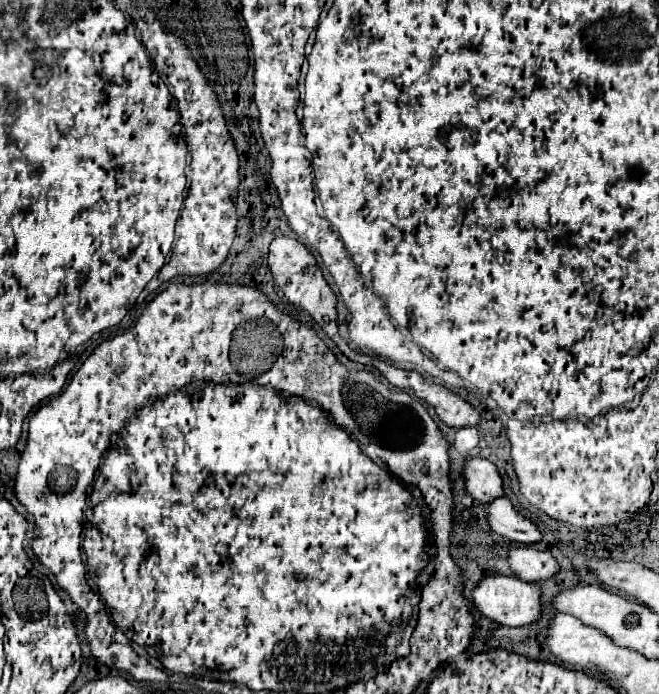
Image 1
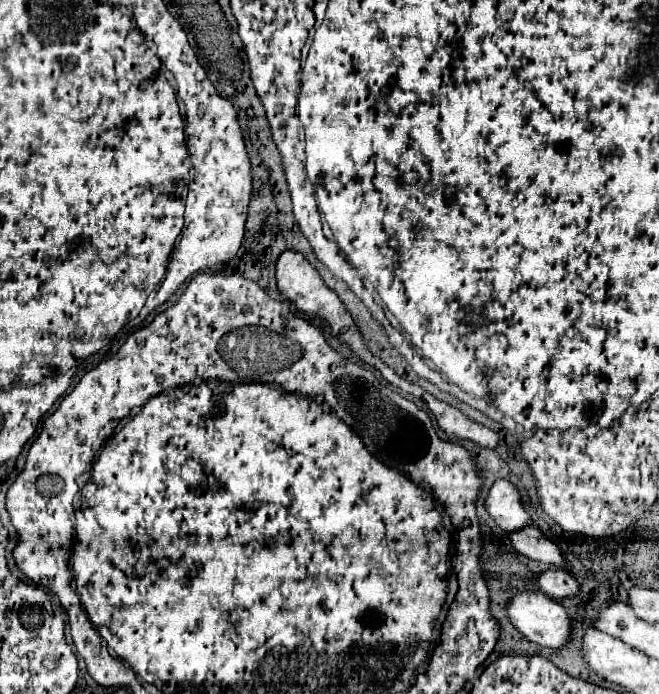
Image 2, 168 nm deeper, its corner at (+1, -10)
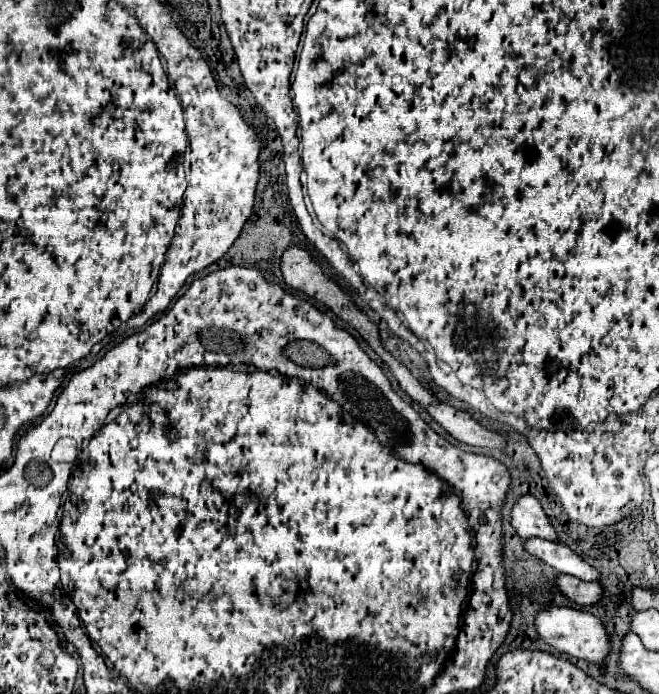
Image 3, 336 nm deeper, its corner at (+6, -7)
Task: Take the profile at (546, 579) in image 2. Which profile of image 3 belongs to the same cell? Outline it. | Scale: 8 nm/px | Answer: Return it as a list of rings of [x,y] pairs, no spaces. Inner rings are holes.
[[[559,575],[557,585],[561,587],[563,595],[567,595],[577,605],[595,605],[601,601],[601,595],[603,595],[603,585],[599,581],[587,583],[577,577]]]

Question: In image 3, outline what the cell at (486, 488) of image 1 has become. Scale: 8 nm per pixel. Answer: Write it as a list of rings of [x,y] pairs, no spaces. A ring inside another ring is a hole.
[[[525,495],[517,501],[517,505],[513,507],[511,513],[511,523],[517,529],[521,539],[531,539],[531,537],[541,537],[541,539],[557,539],[555,529],[549,523],[549,517],[545,515],[541,503],[531,497]]]

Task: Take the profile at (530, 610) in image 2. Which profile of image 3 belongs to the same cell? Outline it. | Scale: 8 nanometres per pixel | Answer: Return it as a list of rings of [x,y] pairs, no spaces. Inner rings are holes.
[[[549,607],[535,615],[535,627],[545,643],[555,647],[559,653],[587,661],[587,663],[605,663],[605,657],[611,651],[611,637],[599,617],[579,611],[573,607]]]

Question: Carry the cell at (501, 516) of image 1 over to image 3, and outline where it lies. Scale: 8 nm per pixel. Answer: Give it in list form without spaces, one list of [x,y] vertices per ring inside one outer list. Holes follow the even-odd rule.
[[[525,539],[523,541],[527,551],[535,557],[539,557],[543,563],[547,563],[549,567],[557,569],[559,573],[565,573],[565,575],[573,575],[573,577],[579,577],[583,581],[595,581],[595,579],[601,579],[601,573],[587,565],[579,555],[575,555],[567,545],[561,545],[561,543],[553,543],[553,541],[547,541],[547,539]]]

